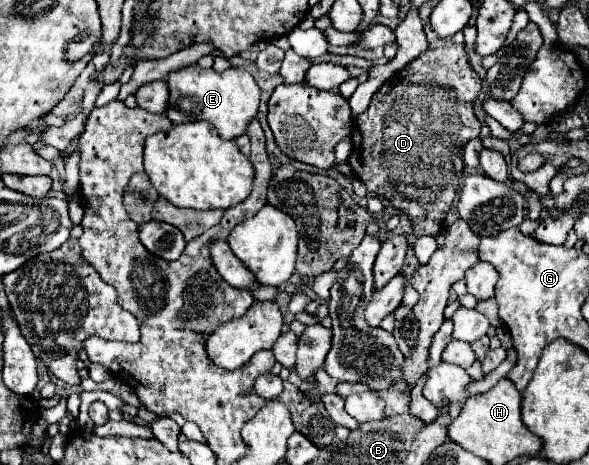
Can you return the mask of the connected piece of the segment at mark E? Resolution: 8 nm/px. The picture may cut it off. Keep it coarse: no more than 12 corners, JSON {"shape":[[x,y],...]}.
{"shape":[[241,68],[169,72],[165,116],[245,134],[259,86]]}

